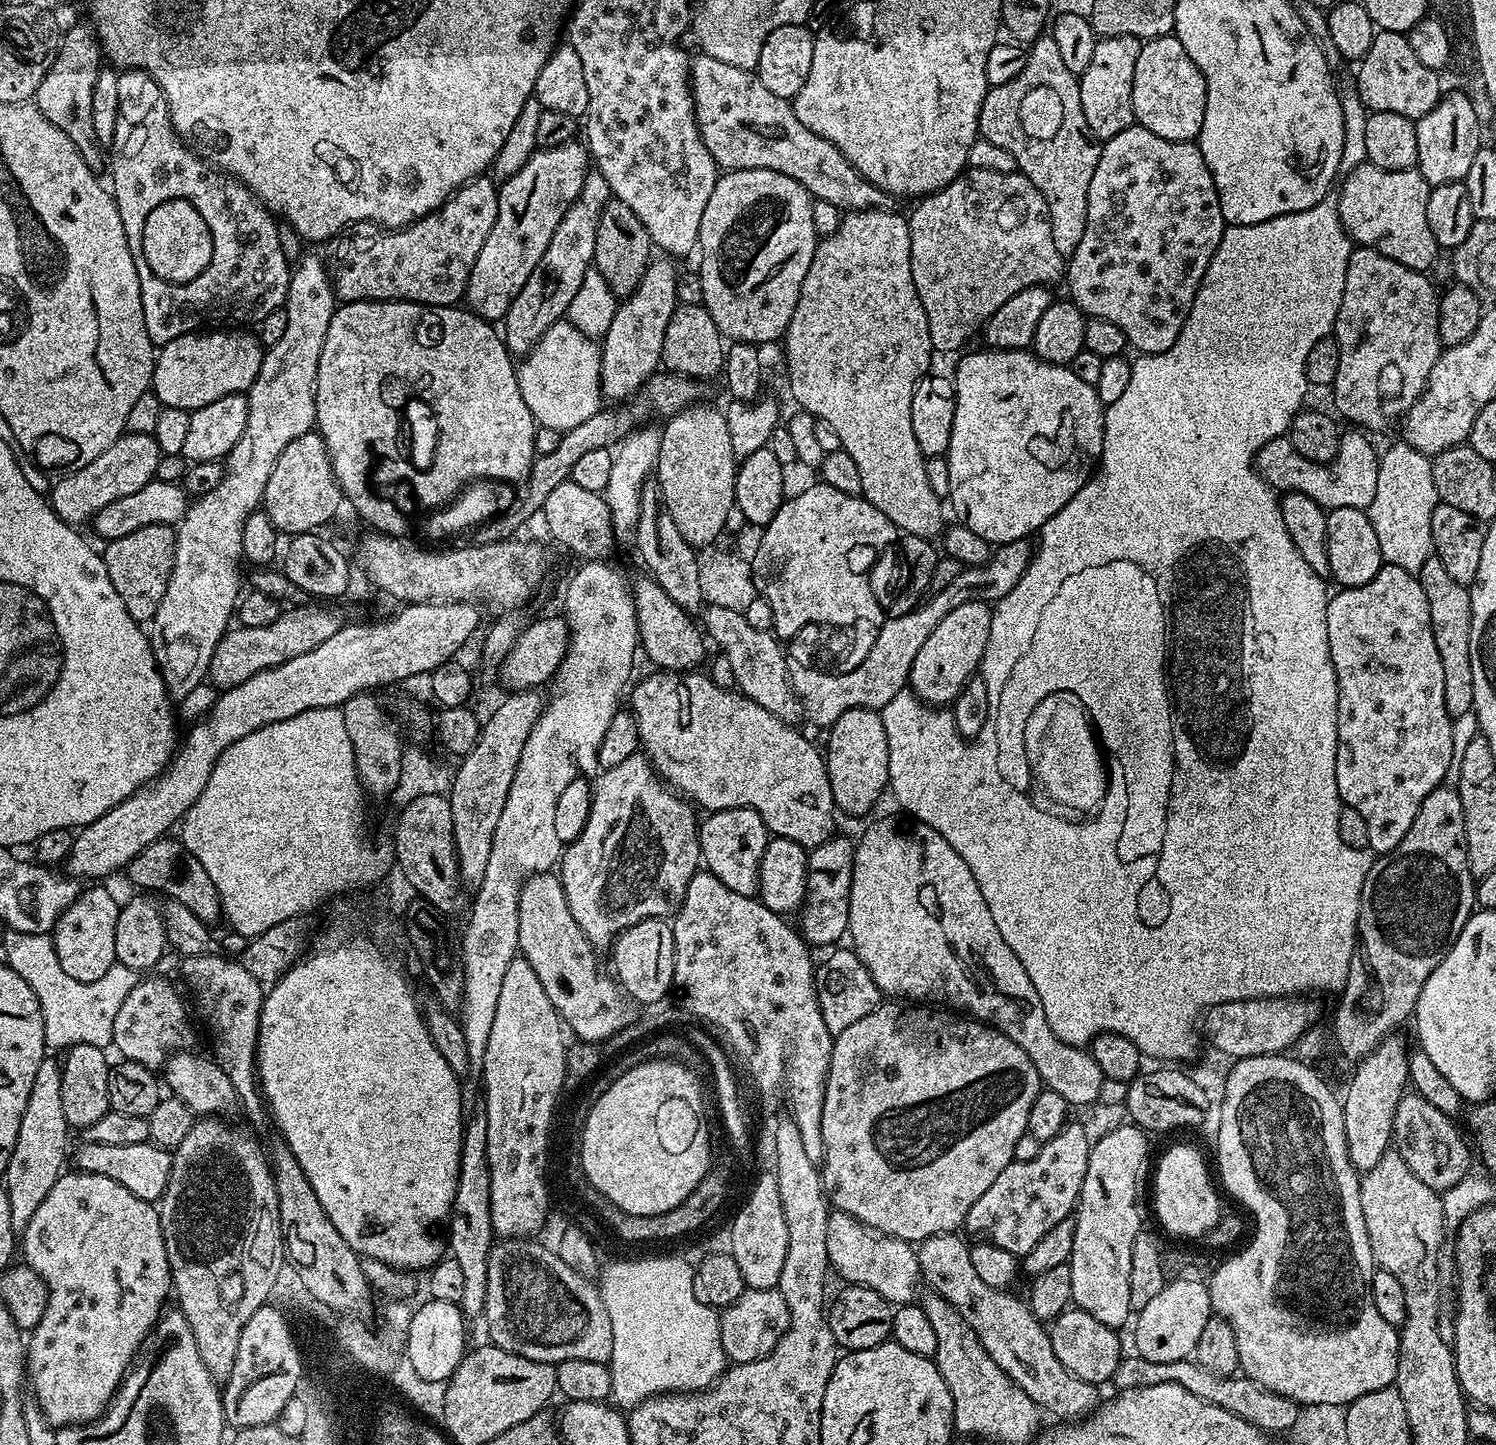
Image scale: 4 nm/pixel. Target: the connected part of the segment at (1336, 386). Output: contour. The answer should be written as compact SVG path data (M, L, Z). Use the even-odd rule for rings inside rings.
M1353 247L1346 266L1346 290L1342 290L1342 306L1338 306L1334 329L1340 351L1338 374L1330 385L1332 400L1337 410L1352 423L1349 425L1369 433L1380 432L1395 420L1397 423L1424 392L1430 370L1434 370L1434 362L1442 351L1438 334L1440 297L1438 288L1428 278L1410 266L1402 266L1402 262L1394 262L1394 258L1386 258L1386 254L1378 250Z

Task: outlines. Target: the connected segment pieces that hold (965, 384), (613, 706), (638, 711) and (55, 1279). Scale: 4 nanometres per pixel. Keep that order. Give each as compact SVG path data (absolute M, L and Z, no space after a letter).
M1022 348L1014 350L983 350L984 352L972 352L969 356L961 355L960 361L956 364L956 376L954 383L956 385L956 405L954 406L954 430L950 430L950 446L946 453L946 459L950 466L950 494L947 499L952 503L952 508L956 511L955 519L961 524L965 524L978 538L986 538L986 542L993 546L999 546L1006 542L1015 540L1028 540L1032 535L1039 533L1040 528L1078 490L1087 482L1089 476L1093 475L1097 467L1100 455L1102 454L1102 442L1104 441L1104 409L1098 394L1093 385L1082 382L1082 378L1077 378L1072 372L1071 367L1063 364L1051 364L1041 360L1035 352Z
M584 562L581 568L572 576L568 589L564 592L563 615L568 621L568 649L564 654L564 660L560 663L554 679L551 681L552 693L547 693L546 703L540 712L538 722L534 722L534 730L530 730L530 736L526 738L526 746L522 746L522 756L518 758L518 768L514 770L514 780L510 782L510 794L506 794L506 806L502 806L502 818L498 818L498 826L494 830L492 849L490 850L490 862L486 862L486 874L482 882L474 890L476 896L472 900L472 909L468 912L468 925L464 928L464 937L458 940L458 963L464 967L464 982L462 985L462 999L458 1009L458 1021L461 1026L462 1035L466 1038L466 1049L469 1054L469 1077L479 1077L484 1071L484 1059L486 1058L486 1042L490 1042L490 1029L494 1026L494 1013L498 1006L498 993L502 990L502 977L506 974L507 967L512 960L517 959L520 943L518 942L518 898L520 897L520 886L529 876L537 876L540 872L552 872L557 867L562 855L562 843L560 844L560 832L556 829L556 811L560 808L560 799L564 791L579 778L583 772L595 773L598 768L598 746L602 746L602 738L606 729L610 727L610 718L621 707L620 695L629 687L628 679L632 676L632 663L638 656L638 626L636 625L636 611L634 610L634 598L629 585L624 584L624 576L616 568L604 564L608 562Z
M652 670L652 673L636 689L634 688L631 689L631 692L633 692L630 711L636 720L636 735L640 737L640 748L643 755L647 756L649 764L656 769L657 776L669 788L679 793L681 797L687 798L693 805L699 806L701 809L704 807L704 810L708 812L730 810L731 808L752 808L760 815L762 822L766 822L772 836L790 838L790 842L798 842L805 850L822 846L822 842L826 842L837 831L836 816L838 817L838 809L834 802L834 794L830 790L825 753L809 737L807 740L799 732L799 727L778 719L774 714L770 714L770 710L762 710L762 706L758 706L758 702L754 702L739 690L714 686L712 677L700 670L689 670L687 672Z
M79 1170L65 1171L58 1178L58 1182L54 1182L54 1186L50 1186L50 1194L46 1194L46 1199L42 1201L42 1206L38 1206L38 1210L34 1210L34 1218L30 1218L30 1226L26 1226L26 1230L22 1234L22 1252L24 1248L23 1263L30 1266L30 1270L34 1270L34 1274L38 1274L38 1278L42 1278L42 1282L46 1282L48 1287L48 1301L46 1302L46 1314L42 1314L42 1318L38 1322L38 1326L31 1329L30 1335L26 1340L26 1351L28 1354L27 1367L30 1369L30 1388L36 1391L34 1403L42 1410L42 1414L46 1417L53 1426L67 1426L70 1424L89 1424L91 1420L97 1420L99 1416L105 1415L108 1403L113 1403L114 1397L117 1395L118 1389L121 1387L122 1381L125 1379L124 1371L132 1364L132 1359L136 1356L136 1351L140 1347L145 1347L146 1341L151 1337L155 1327L160 1322L160 1317L165 1311L164 1303L167 1302L168 1296L173 1295L174 1289L172 1286L172 1271L170 1270L170 1262L166 1258L166 1246L164 1245L164 1235L162 1234L162 1226L160 1225L160 1213L157 1205L150 1200L138 1198L138 1194L130 1194L130 1190L126 1190L126 1186L118 1186L118 1182L114 1182L110 1178L102 1178L102 1174L90 1174L89 1172L81 1172Z

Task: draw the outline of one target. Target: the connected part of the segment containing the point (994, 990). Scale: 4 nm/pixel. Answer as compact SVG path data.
M907 815L888 816L872 824L860 840L855 841L854 878L850 882L850 918L847 935L852 936L850 947L856 957L870 970L870 978L888 998L903 998L908 1002L931 1002L959 1010L969 1017L1004 1032L1010 1042L1026 1050L1026 1058L1034 1062L1044 1088L1062 1094L1070 1106L1096 1104L1105 1084L1102 1070L1087 1047L1064 1044L1050 1030L1042 998L1030 982L1030 974L1018 962L1018 954L1006 946L998 925L970 874L970 866L962 862L958 850L930 826Z

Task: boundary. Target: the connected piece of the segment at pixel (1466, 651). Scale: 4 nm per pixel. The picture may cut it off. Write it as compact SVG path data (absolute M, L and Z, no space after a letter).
M1433 554L1426 562L1422 562L1418 573L1422 590L1426 590L1426 598L1430 606L1430 622L1434 630L1434 646L1438 646L1438 658L1442 658L1442 682L1444 697L1449 716L1455 718L1472 711L1474 702L1474 670L1470 670L1470 618L1472 617L1472 594L1462 582L1456 581L1446 571L1446 566Z

